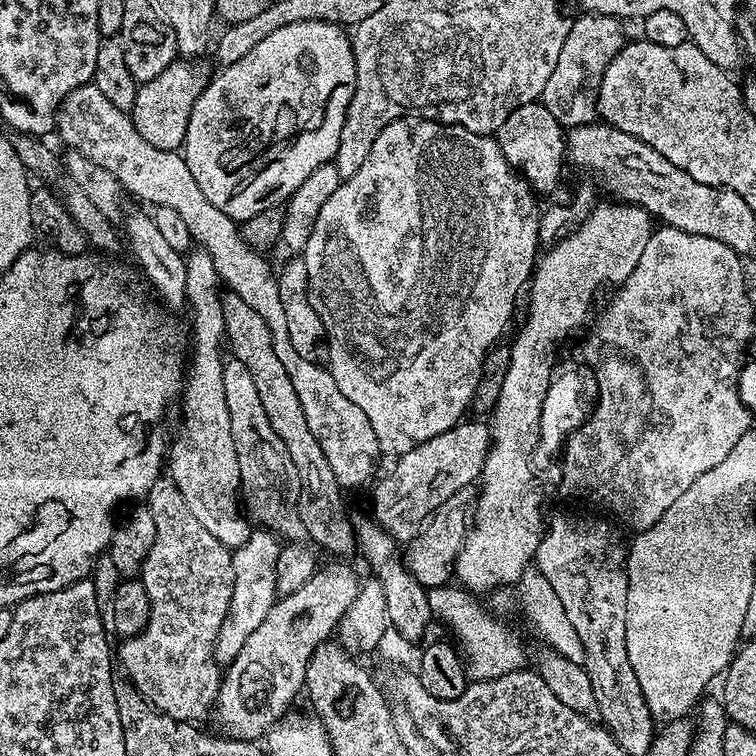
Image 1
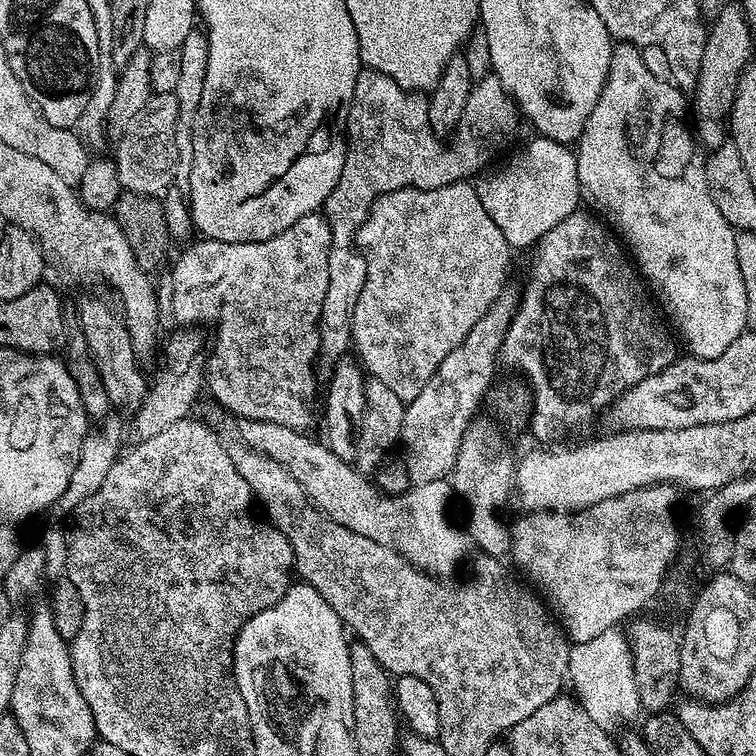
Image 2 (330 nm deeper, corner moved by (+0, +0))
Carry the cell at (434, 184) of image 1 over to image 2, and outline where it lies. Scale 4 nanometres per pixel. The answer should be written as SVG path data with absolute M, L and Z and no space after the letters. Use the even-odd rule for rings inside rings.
M457 182L437 188L403 188L382 194L374 202L372 209L368 211L366 222L362 222L362 226L356 231L355 245L366 262L366 280L362 286L362 292L358 294L352 318L352 342L355 355L371 379L390 386L390 390L394 390L394 394L398 394L398 398L402 398L405 402L413 400L418 398L422 386L426 386L426 382L430 382L430 378L434 378L434 370L438 370L438 366L442 366L446 354L450 354L450 350L454 350L454 346L458 346L462 342L462 338L466 338L466 334L470 334L474 322L478 322L478 318L482 318L482 314L486 314L486 310L490 310L490 306L498 298L498 294L505 291L504 279L508 276L508 255L510 255L508 243L506 238L502 238L502 230L498 230L498 226L494 226L494 218L490 218L490 214L486 214L486 206L482 206L475 187L468 182Z

